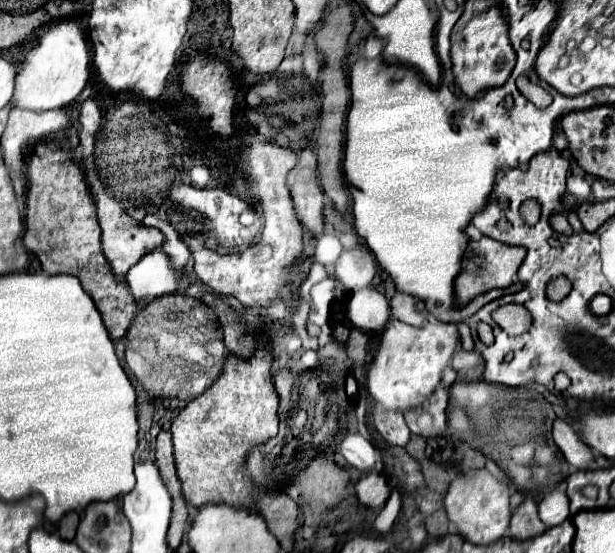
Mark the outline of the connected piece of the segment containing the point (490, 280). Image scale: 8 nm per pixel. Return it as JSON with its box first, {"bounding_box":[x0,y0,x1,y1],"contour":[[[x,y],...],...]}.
{"bounding_box":[454,238,526,308],"contour":[[[482,238],[480,242],[474,242],[472,244],[472,250],[474,250],[474,258],[472,262],[466,266],[464,272],[460,272],[456,276],[456,282],[454,282],[454,288],[456,288],[456,304],[458,308],[466,306],[472,298],[476,298],[478,294],[484,294],[484,292],[490,292],[494,288],[508,288],[512,284],[512,278],[514,274],[518,272],[524,256],[526,256],[526,250],[520,248],[520,246],[508,246],[508,244],[500,244],[492,238]]]}

